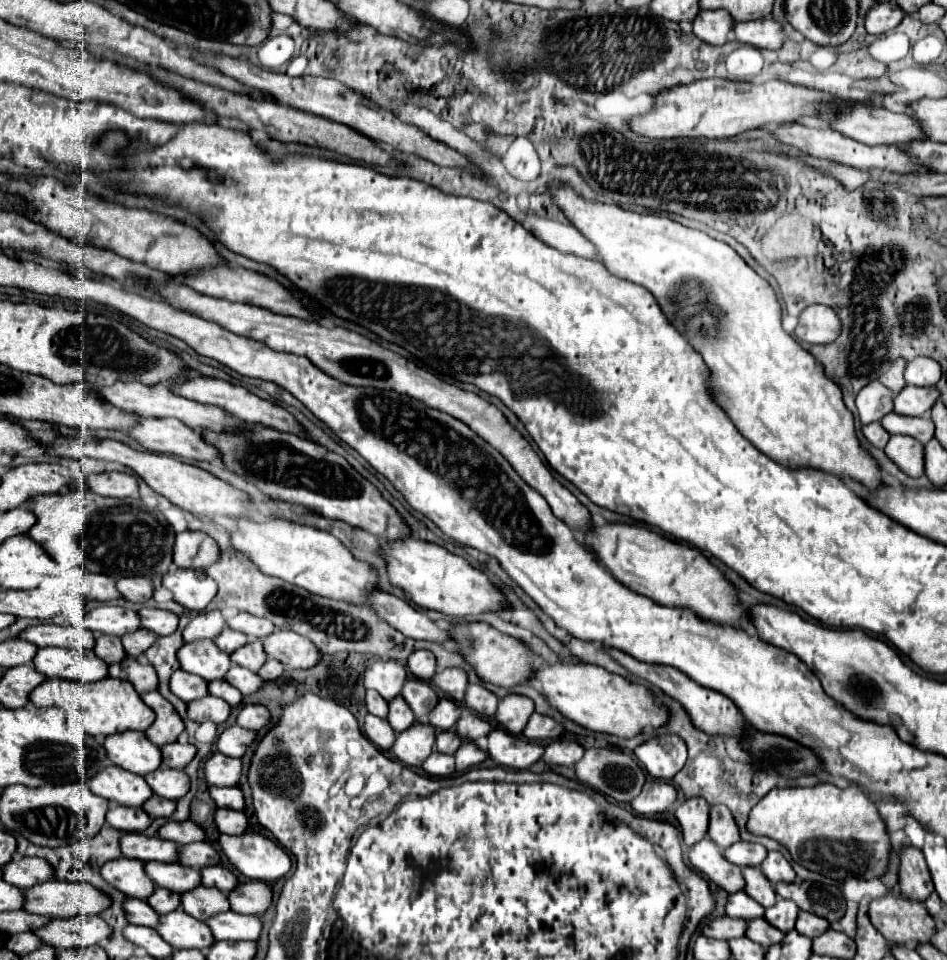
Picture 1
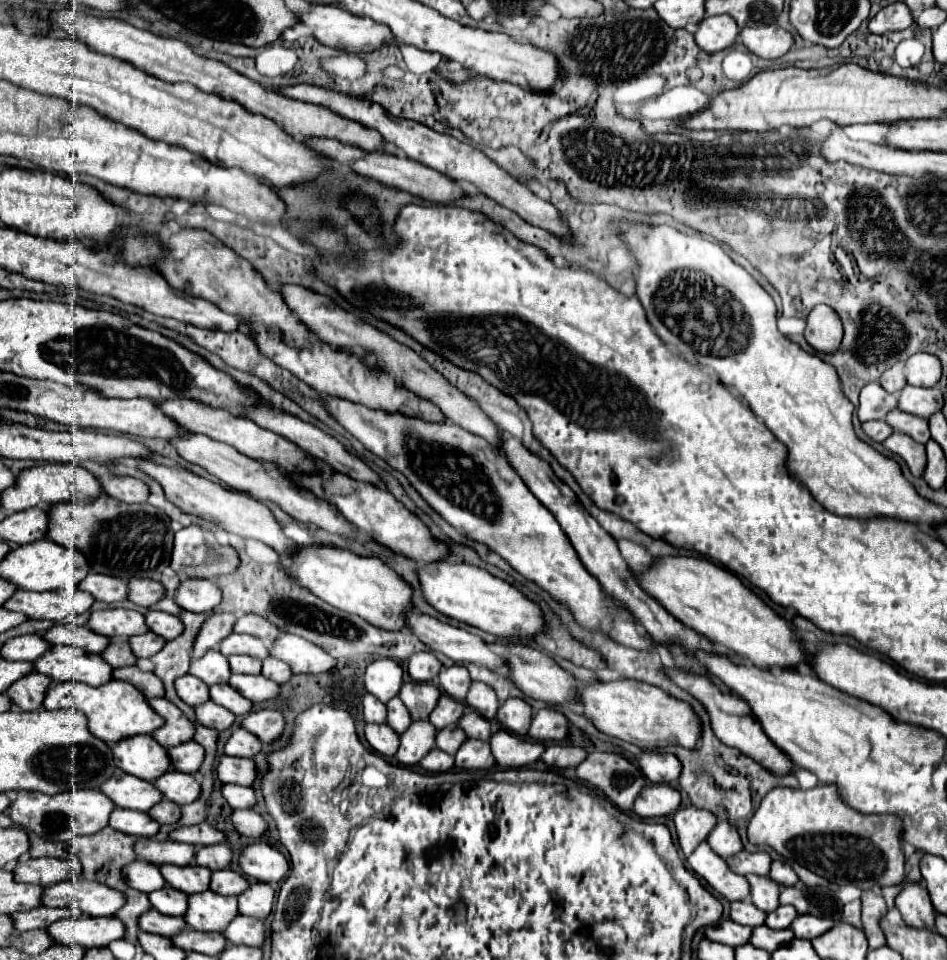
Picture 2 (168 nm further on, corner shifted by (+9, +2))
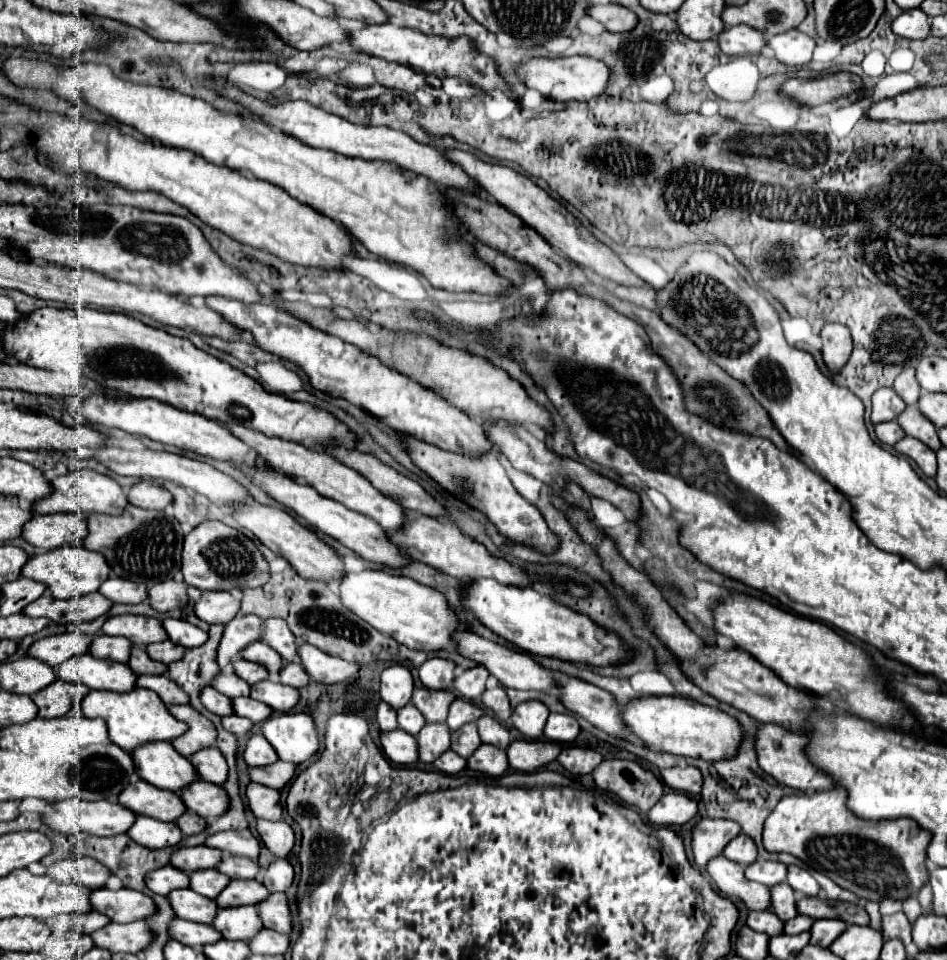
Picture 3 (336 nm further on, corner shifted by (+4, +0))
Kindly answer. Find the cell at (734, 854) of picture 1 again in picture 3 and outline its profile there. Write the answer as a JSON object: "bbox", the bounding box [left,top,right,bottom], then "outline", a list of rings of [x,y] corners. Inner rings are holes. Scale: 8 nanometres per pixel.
{"bbox":[745,859,785,885],"outline":[[[757,859],[755,863],[745,867],[745,877],[749,881],[757,881],[763,885],[777,885],[785,881],[785,865],[777,863],[777,861],[765,861],[765,859]]]}

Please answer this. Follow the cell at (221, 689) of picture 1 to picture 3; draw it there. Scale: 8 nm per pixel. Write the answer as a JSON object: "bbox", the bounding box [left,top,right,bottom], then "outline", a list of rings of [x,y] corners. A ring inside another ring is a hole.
{"bbox":[231,697,273,723],"outline":[[[235,697],[231,699],[233,703],[233,713],[239,715],[239,717],[247,717],[251,719],[253,723],[259,723],[259,721],[265,721],[273,711],[267,709],[265,703],[261,701],[255,701],[251,697]]]}

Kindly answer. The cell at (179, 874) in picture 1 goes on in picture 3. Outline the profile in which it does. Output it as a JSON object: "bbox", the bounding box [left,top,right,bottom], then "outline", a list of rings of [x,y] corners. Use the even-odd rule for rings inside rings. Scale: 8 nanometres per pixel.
{"bbox":[189,869,229,899],"outline":[[[201,869],[201,871],[193,871],[189,873],[189,889],[193,889],[195,893],[215,899],[217,893],[221,893],[221,889],[225,889],[229,877],[225,877],[223,873],[219,873],[217,869]]]}

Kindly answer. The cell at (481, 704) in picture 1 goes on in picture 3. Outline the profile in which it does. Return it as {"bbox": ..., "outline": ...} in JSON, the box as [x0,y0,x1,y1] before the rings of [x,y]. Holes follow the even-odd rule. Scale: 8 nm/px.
{"bbox":[481,687,511,721],"outline":[[[495,687],[495,689],[491,689],[491,691],[485,691],[483,697],[481,697],[481,703],[483,703],[489,711],[493,711],[493,715],[495,715],[499,721],[507,721],[507,719],[509,719],[511,705],[509,705],[509,699],[507,699],[503,687]]]}

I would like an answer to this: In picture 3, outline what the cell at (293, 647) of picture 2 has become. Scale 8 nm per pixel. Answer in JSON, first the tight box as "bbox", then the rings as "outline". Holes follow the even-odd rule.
{"bbox":[297,643,359,685],"outline":[[[309,643],[301,645],[297,649],[297,655],[299,655],[299,661],[305,667],[307,675],[313,681],[327,683],[327,685],[345,681],[359,669],[357,663],[349,663],[349,661],[343,661],[339,657],[327,655],[321,649],[317,649],[317,647],[309,645]]]}

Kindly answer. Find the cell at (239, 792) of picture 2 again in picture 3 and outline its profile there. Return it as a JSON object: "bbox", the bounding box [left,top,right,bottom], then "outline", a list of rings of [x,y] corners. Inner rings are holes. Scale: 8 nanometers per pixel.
{"bbox":[245,783,281,821],"outline":[[[249,783],[245,789],[245,797],[249,803],[249,809],[253,811],[255,817],[259,819],[269,819],[277,821],[281,819],[281,805],[279,805],[279,791],[269,789],[265,785]]]}

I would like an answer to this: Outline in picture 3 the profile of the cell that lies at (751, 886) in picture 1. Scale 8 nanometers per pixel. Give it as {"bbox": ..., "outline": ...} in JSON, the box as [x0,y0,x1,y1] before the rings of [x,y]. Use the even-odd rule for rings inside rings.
{"bbox":[769,883,797,921],"outline":[[[785,883],[771,887],[771,905],[769,907],[773,909],[773,913],[781,921],[787,921],[787,919],[795,917],[797,909],[795,909],[795,893],[793,893],[793,889],[789,889],[789,885],[785,885]]]}

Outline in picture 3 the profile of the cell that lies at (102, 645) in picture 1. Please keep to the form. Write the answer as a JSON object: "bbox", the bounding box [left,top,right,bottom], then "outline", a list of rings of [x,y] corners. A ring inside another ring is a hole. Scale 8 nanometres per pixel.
{"bbox":[127,645,165,675],"outline":[[[133,645],[131,647],[131,657],[129,657],[129,663],[127,663],[131,669],[133,669],[133,673],[137,673],[137,675],[143,675],[143,673],[153,673],[153,675],[159,675],[159,673],[163,673],[163,669],[165,669],[165,665],[163,663],[157,663],[157,661],[153,661],[149,655],[147,655],[147,651],[145,649],[141,649],[141,647],[137,647],[137,645]]]}

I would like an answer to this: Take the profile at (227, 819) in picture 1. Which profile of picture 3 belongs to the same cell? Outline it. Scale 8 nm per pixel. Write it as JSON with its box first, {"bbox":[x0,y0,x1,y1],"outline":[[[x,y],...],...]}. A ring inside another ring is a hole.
{"bbox":[257,819,295,859],"outline":[[[257,819],[257,833],[261,835],[267,849],[281,859],[285,859],[289,855],[293,843],[295,843],[293,829],[285,821]]]}

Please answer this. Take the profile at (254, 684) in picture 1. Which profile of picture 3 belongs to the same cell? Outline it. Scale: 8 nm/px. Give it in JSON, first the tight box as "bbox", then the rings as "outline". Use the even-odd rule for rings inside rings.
{"bbox":[249,679,299,713],"outline":[[[271,679],[251,685],[249,697],[269,705],[275,713],[291,711],[299,701],[299,693],[295,687],[287,687],[287,685],[281,685],[279,681],[271,681]]]}

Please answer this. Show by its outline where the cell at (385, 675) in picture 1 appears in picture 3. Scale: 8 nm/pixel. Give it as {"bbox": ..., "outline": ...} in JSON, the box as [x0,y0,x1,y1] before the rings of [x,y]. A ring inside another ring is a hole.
{"bbox":[379,665,413,709],"outline":[[[391,665],[381,673],[381,689],[379,695],[393,709],[401,709],[401,705],[409,703],[413,691],[411,671],[403,665]]]}

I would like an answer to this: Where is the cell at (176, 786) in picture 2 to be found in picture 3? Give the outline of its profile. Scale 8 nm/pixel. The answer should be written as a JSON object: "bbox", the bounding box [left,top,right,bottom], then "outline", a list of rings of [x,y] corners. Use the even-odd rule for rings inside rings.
{"bbox":[179,781,229,819],"outline":[[[193,781],[179,793],[185,807],[203,819],[215,819],[229,807],[229,797],[225,789],[207,781]]]}

